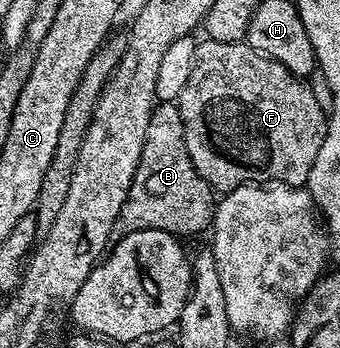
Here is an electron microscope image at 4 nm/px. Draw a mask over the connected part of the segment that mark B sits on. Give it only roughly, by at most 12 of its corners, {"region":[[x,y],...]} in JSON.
{"region":[[159,104],[119,222],[199,234],[217,209],[178,105]]}

